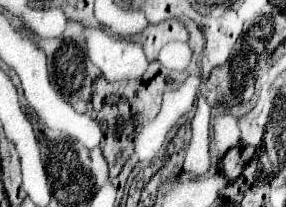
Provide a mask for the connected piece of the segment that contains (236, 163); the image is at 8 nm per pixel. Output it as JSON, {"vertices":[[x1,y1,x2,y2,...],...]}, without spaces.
{"vertices":[[235,146,235,148,231,148,225,154,225,158,221,162,221,172,229,178,229,182,233,182,243,172,243,168,245,168,245,162,241,160,241,154,243,154,243,148]]}

